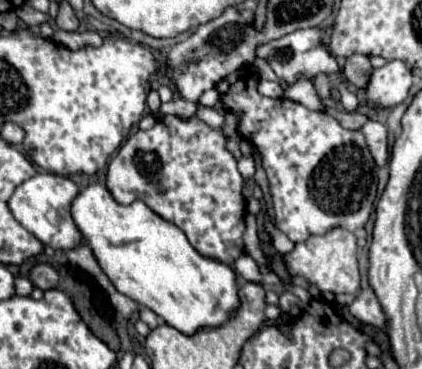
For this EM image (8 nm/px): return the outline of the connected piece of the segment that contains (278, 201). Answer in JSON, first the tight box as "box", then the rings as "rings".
{"box":[216,66,378,242],"rings":[[[242,66],[240,70],[232,72],[228,78],[220,80],[216,84],[216,90],[220,94],[220,102],[228,112],[238,114],[238,132],[244,140],[252,142],[258,154],[262,156],[264,170],[270,182],[270,194],[274,200],[274,212],[276,212],[276,226],[280,222],[280,230],[292,240],[292,242],[304,242],[312,234],[324,234],[336,226],[356,230],[362,228],[372,212],[372,204],[376,198],[376,186],[378,186],[378,168],[374,164],[374,158],[370,156],[370,150],[366,146],[364,134],[358,130],[346,130],[338,124],[338,120],[330,114],[312,112],[308,110],[308,118],[304,118],[304,130],[298,134],[298,122],[292,130],[294,134],[288,134],[288,120],[290,116],[302,116],[302,106],[298,102],[290,100],[272,100],[258,92],[258,80],[260,74],[254,66]]]}

